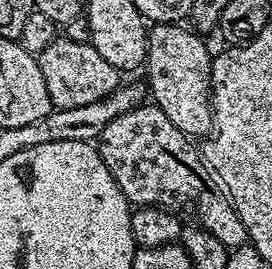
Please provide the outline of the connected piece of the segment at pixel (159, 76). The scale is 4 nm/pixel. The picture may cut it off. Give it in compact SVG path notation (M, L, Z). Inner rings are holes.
M155 24L149 28L148 95L156 108L163 110L163 114L175 122L179 131L190 138L208 137L213 130L213 56L200 38L202 39L192 27L181 24Z

